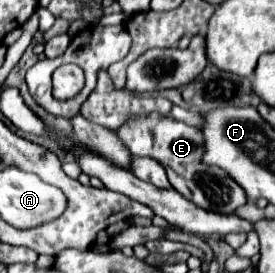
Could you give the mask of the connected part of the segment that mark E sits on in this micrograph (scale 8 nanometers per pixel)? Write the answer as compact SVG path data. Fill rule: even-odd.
M146 114L124 124L120 130L116 130L116 134L128 146L132 156L148 156L158 160L166 168L172 188L176 188L180 194L184 194L188 200L196 202L198 206L230 214L248 202L244 188L230 174L226 174L226 170L216 166L206 166L202 162L204 134L198 128L186 126L184 122L178 122L174 118Z

